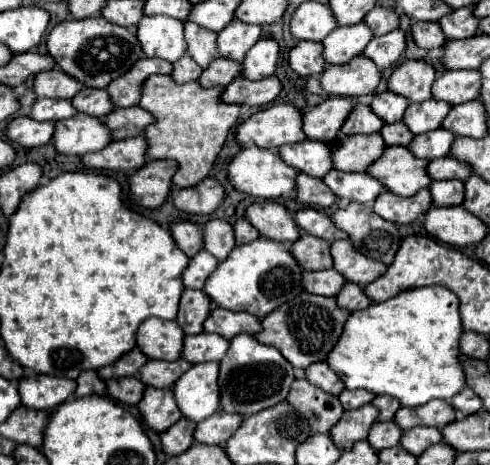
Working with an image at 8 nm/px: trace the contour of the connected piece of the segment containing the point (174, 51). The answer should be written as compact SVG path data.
M143 17L137 27L137 37L147 57L161 57L175 63L187 53L185 25L175 17Z

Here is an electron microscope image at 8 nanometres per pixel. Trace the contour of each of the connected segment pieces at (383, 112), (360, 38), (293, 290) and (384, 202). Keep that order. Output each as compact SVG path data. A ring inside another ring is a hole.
M391 91L375 95L375 99L371 103L373 113L377 113L385 123L401 121L407 107L409 107L409 99L397 95L397 93L391 93Z
M365 23L349 25L349 27L337 27L329 37L325 37L325 59L329 65L343 65L351 61L353 57L361 55L365 45L375 37L375 33L365 27Z
M259 237L247 245L237 245L229 257L219 263L217 271L205 283L205 293L217 307L231 311L247 311L257 317L267 317L273 309L291 301L299 293L303 293L301 265L291 255L291 245L283 241L273 241L267 237Z
M421 189L413 197L397 197L395 193L381 193L373 205L373 211L379 217L385 217L387 221L393 221L397 225L415 221L421 213L427 213L433 203L433 197L429 189Z

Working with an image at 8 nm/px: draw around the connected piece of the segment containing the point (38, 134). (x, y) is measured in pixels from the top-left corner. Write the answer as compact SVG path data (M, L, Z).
M31 117L13 119L7 125L9 141L19 143L23 147L45 145L45 143L49 143L53 139L53 133L55 133L55 123L53 121L41 123L41 121L33 121Z

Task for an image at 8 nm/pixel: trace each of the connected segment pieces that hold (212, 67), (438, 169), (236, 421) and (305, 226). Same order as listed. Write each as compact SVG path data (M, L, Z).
M217 57L209 63L209 67L199 77L199 83L203 87L217 87L217 85L229 85L235 77L241 75L241 63L229 61L225 57Z
M453 157L433 159L429 163L429 175L433 179L461 179L461 181L465 181L467 177L471 177L469 165L457 163L457 161L453 161Z
M219 409L205 421L197 425L195 439L205 445L225 445L225 441L237 431L243 417L237 417L237 413L225 413Z
M301 209L295 213L295 221L309 235L315 235L315 237L321 237L327 241L347 239L347 233L341 233L341 229L337 229L333 225L333 221L329 221L329 215L325 211Z

